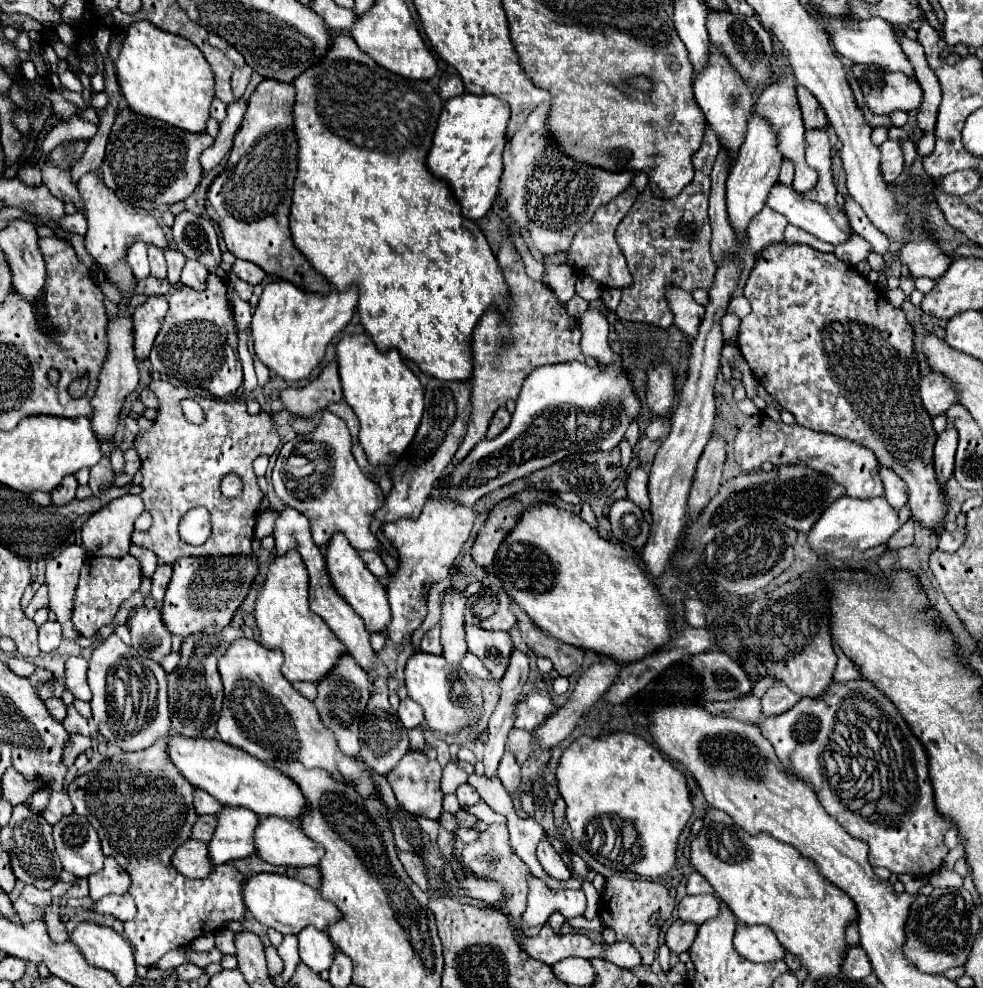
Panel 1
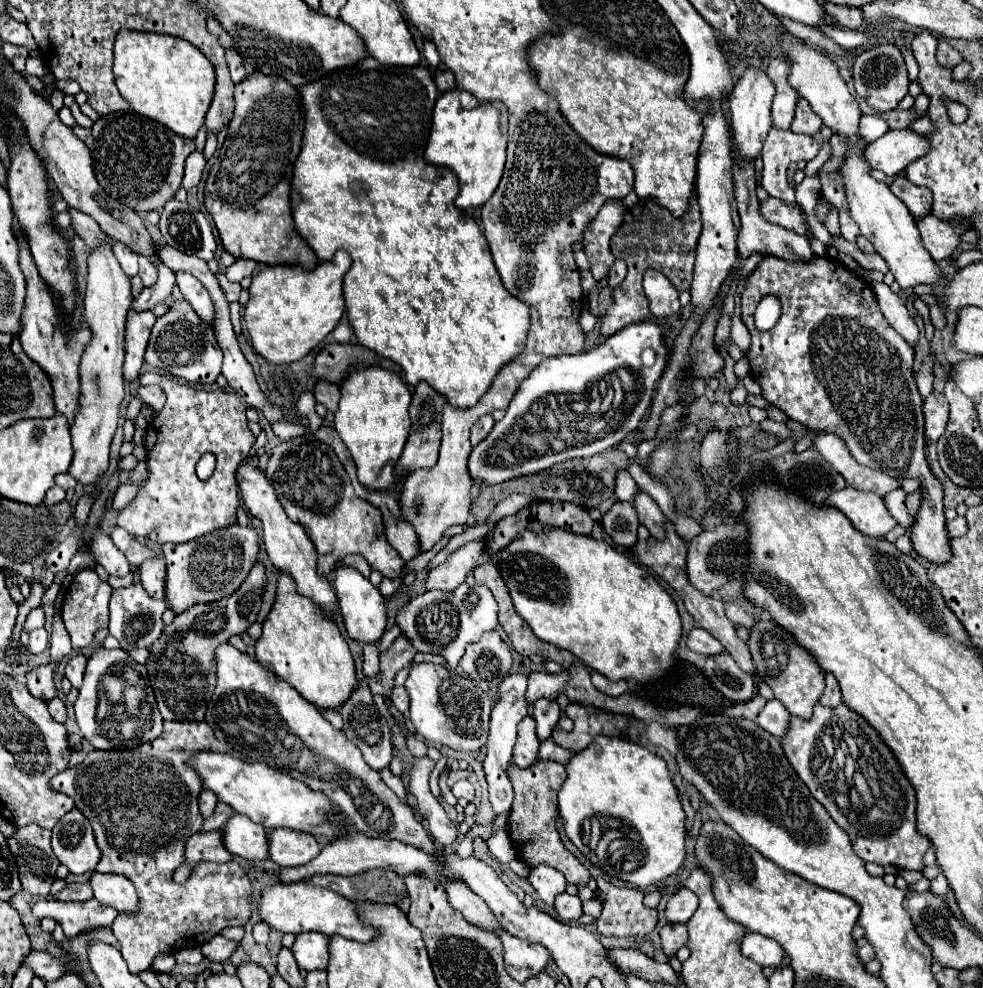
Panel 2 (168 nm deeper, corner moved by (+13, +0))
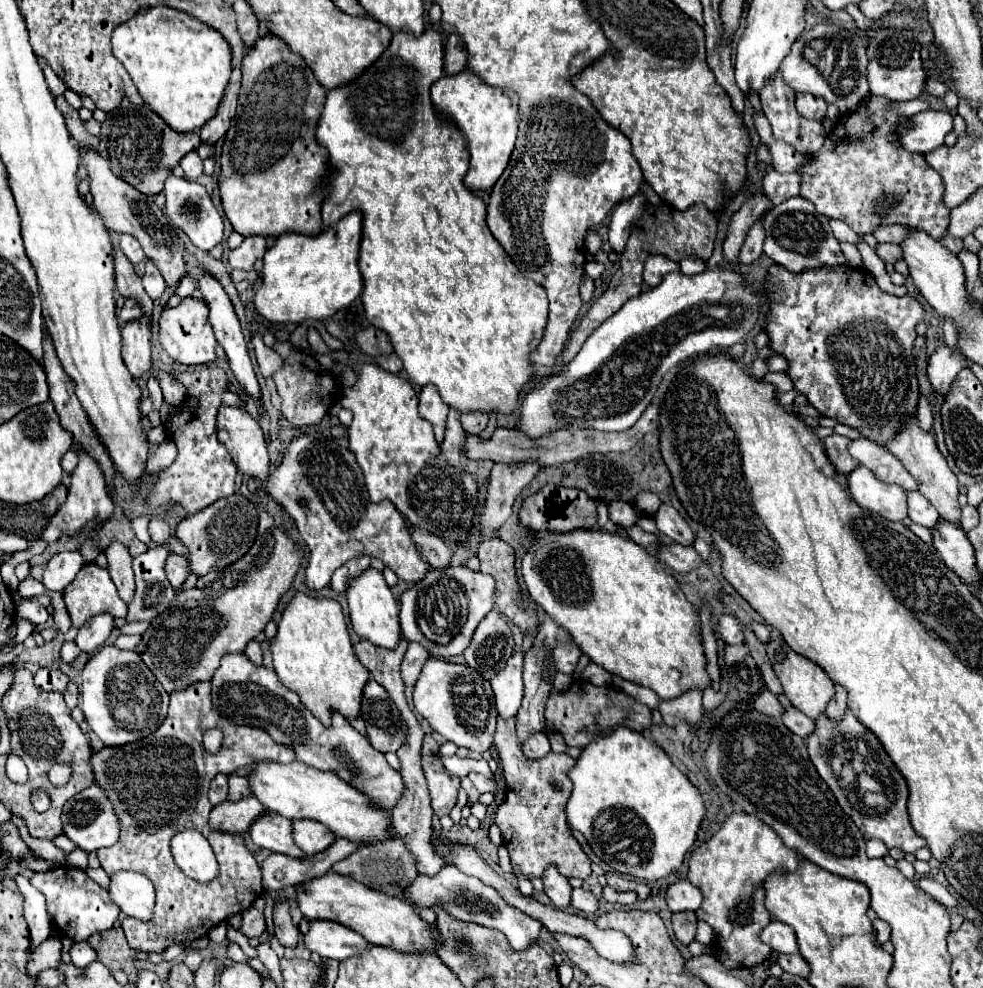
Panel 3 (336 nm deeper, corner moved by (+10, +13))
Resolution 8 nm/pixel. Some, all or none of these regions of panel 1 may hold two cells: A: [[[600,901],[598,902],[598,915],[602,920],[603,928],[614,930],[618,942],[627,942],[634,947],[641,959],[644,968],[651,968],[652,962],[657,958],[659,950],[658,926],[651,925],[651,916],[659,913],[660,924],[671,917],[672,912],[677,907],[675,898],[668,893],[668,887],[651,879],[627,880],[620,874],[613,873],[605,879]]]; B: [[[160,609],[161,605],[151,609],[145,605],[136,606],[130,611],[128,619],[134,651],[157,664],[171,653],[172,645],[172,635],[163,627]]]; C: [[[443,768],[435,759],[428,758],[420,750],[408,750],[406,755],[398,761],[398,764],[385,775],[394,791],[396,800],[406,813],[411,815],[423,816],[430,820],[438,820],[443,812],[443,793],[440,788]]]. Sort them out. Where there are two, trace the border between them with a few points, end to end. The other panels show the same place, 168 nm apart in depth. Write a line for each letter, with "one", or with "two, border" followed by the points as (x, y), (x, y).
A: one
B: one
C: one

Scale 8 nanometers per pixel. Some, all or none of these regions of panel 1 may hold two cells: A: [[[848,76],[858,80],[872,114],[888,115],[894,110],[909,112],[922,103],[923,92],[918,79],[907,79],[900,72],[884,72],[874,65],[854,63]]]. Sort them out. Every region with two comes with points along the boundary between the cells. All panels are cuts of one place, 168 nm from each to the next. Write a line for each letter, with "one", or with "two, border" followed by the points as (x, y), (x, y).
A: one

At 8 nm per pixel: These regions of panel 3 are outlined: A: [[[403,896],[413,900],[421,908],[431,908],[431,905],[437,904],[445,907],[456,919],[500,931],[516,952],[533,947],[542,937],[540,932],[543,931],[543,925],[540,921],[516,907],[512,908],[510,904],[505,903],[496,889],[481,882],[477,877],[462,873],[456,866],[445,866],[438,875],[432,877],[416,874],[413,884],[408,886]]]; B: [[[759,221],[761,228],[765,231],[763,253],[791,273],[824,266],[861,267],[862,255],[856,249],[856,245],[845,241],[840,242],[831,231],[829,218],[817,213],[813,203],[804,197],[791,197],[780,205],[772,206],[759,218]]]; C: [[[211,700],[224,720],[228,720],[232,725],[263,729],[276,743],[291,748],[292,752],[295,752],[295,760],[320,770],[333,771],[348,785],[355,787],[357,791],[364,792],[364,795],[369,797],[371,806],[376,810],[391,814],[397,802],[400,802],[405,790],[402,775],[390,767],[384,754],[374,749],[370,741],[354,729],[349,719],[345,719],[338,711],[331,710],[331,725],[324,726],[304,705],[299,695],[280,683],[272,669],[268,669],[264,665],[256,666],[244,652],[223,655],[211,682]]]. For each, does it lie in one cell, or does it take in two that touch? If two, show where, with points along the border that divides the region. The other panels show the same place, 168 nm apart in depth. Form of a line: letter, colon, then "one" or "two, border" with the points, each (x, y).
A: one
B: two, border (839, 241), (837, 244), (840, 247), (839, 249), (851, 265)
C: one

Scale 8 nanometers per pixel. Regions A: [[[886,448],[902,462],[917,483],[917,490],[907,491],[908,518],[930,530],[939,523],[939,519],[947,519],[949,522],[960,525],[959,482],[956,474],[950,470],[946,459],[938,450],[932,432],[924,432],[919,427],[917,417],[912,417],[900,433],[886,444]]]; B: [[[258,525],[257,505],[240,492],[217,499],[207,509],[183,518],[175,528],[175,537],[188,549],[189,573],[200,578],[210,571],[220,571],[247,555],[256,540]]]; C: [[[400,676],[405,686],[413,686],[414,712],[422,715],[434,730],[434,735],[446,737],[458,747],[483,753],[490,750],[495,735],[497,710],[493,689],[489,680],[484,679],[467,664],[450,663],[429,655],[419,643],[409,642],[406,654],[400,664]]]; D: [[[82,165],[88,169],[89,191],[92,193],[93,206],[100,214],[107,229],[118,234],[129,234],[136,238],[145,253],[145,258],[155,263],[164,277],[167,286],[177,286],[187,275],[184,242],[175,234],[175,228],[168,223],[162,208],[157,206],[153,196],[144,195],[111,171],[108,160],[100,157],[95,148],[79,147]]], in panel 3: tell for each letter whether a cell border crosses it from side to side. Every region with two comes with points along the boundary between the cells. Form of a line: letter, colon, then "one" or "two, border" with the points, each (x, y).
A: two, border (916, 490), (933, 506), (941, 518)
B: one
C: two, border (430, 655), (421, 666), (413, 685)
D: one

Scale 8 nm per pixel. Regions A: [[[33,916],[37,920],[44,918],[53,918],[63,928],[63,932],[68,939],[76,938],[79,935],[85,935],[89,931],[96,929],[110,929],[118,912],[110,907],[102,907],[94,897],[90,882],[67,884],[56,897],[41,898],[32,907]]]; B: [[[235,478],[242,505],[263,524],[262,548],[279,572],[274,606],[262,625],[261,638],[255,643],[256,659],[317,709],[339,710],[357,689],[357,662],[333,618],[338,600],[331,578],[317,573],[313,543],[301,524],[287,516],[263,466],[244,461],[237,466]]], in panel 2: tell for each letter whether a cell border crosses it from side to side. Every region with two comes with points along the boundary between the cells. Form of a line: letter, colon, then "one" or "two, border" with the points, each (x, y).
A: two, border (55, 897), (64, 900), (84, 900), (93, 897)
B: two, border (279, 572), (285, 572), (292, 579), (300, 593), (312, 599), (332, 616)

